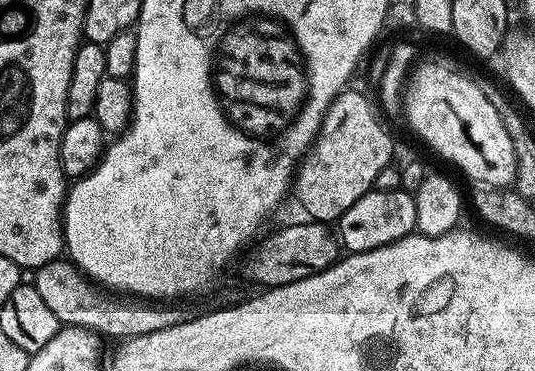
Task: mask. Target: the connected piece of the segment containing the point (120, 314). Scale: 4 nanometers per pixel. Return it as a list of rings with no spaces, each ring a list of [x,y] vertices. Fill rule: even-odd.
[[[63,257],[38,268],[34,275],[33,285],[37,289],[37,293],[41,293],[45,305],[49,305],[49,309],[53,309],[60,324],[68,327],[83,327],[87,331],[95,332],[100,337],[108,335],[109,338],[115,339],[114,341],[157,332],[159,329],[169,328],[170,325],[181,324],[189,317],[188,311],[179,308],[182,307],[179,305],[132,301],[127,297],[116,297],[92,283],[86,275],[76,269],[74,263]]]

